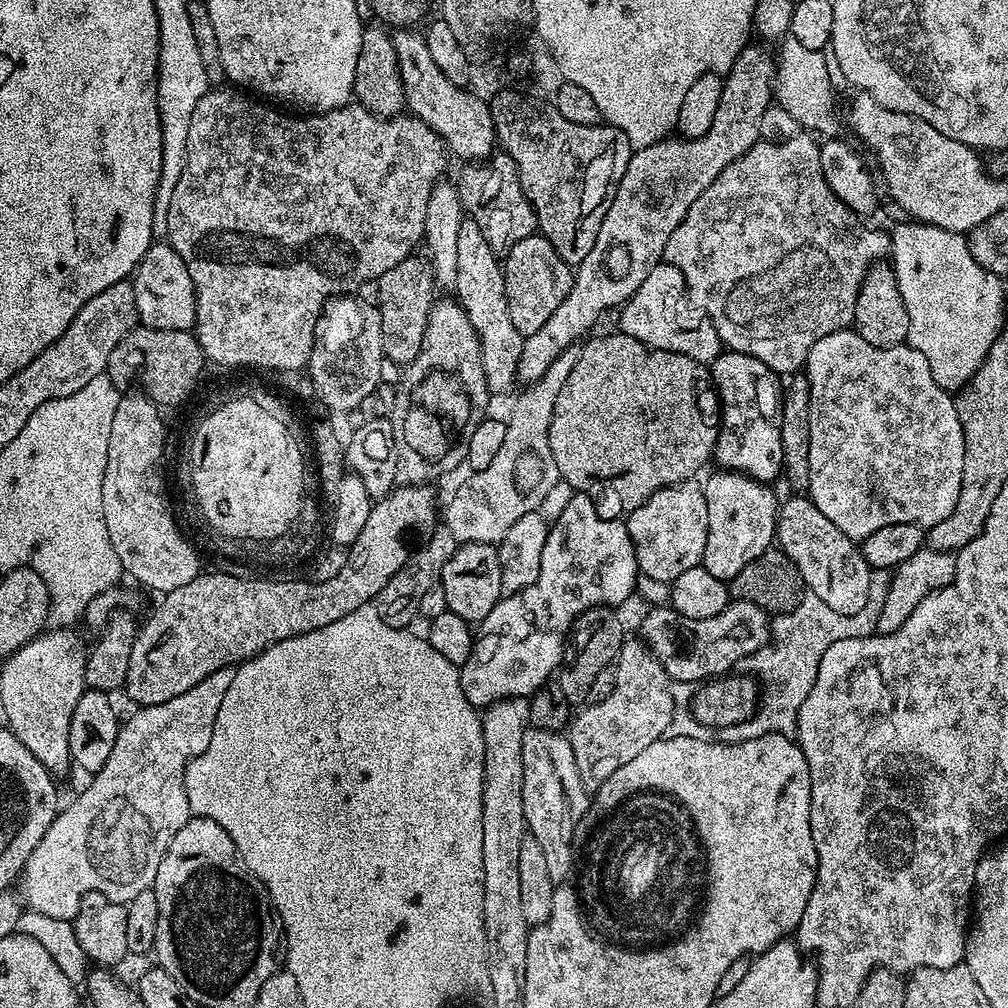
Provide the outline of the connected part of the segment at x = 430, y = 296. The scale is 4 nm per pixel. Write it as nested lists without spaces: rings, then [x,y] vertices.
[[[420,254],[407,256],[394,270],[386,270],[378,281],[380,303],[380,337],[384,358],[407,366],[418,358],[418,350],[422,350],[422,338],[426,334],[426,322],[430,318],[430,310],[438,296],[435,274],[432,271],[431,259],[423,260]]]

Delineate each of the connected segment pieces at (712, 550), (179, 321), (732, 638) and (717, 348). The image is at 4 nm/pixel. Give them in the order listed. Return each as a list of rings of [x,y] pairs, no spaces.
[[[716,470],[716,473],[709,478],[708,481],[703,481],[704,497],[706,498],[706,514],[708,515],[708,533],[706,534],[706,550],[704,551],[704,559],[702,567],[710,570],[710,574],[714,574],[714,578],[731,582],[736,577],[738,570],[742,570],[742,566],[750,566],[750,562],[754,562],[754,558],[758,558],[758,554],[762,554],[767,548],[773,547],[776,538],[776,514],[778,511],[778,499],[771,492],[769,485],[763,480],[755,480],[749,476],[745,476],[739,472],[730,472],[727,470]]]
[[[154,242],[136,267],[132,289],[136,294],[136,318],[145,328],[186,332],[196,327],[196,287],[186,262],[167,242]]]
[[[732,600],[714,618],[686,618],[671,606],[649,607],[639,635],[664,668],[669,681],[692,686],[731,673],[740,659],[753,655],[770,640],[770,616],[754,602]]]
[[[667,262],[656,264],[654,270],[650,270],[650,274],[646,274],[642,286],[638,286],[638,290],[634,290],[631,298],[619,309],[619,331],[623,332],[625,336],[642,342],[648,348],[682,354],[686,358],[694,358],[702,365],[711,365],[713,360],[719,358],[722,351],[718,330],[714,326],[714,322],[707,316],[706,324],[702,324],[702,328],[698,328],[696,334],[680,334],[680,330],[678,330],[680,324],[674,318],[670,320],[670,314],[674,310],[672,306],[676,302],[674,296],[680,296],[680,294],[688,294],[688,287],[684,285],[682,278],[682,270],[678,270],[678,266]]]

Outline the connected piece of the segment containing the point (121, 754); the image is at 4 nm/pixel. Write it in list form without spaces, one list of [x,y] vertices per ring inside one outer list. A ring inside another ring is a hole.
[[[223,667],[208,675],[184,694],[177,698],[168,699],[164,703],[149,704],[139,707],[128,720],[121,723],[118,738],[115,739],[113,752],[106,758],[106,765],[102,770],[93,773],[89,779],[90,784],[64,809],[57,813],[54,822],[46,830],[42,841],[34,848],[27,859],[26,866],[20,875],[21,897],[25,905],[34,912],[45,914],[50,918],[60,918],[62,921],[75,921],[82,897],[88,892],[102,893],[112,902],[127,905],[135,895],[146,889],[146,882],[134,882],[128,886],[114,884],[98,876],[92,866],[86,864],[84,858],[84,834],[88,830],[88,824],[102,814],[104,808],[120,808],[122,800],[130,802],[130,810],[136,810],[140,814],[148,814],[150,820],[156,820],[156,826],[166,828],[170,834],[172,830],[180,830],[188,819],[191,819],[189,799],[186,798],[185,770],[194,755],[199,750],[209,745],[210,734],[217,727],[222,701],[229,694],[230,684],[238,678],[235,667]]]

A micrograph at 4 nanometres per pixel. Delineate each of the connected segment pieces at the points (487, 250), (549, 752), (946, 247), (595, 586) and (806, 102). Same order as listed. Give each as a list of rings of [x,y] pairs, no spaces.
[[[466,218],[462,222],[462,228],[458,230],[458,242],[454,246],[454,254],[458,258],[454,296],[463,306],[464,313],[470,318],[470,324],[474,326],[480,339],[482,370],[486,374],[488,391],[492,394],[508,392],[518,384],[516,371],[525,337],[510,318],[510,306],[506,302],[506,282],[501,261],[486,242],[478,222],[471,218]]]
[[[528,726],[522,738],[522,807],[525,811],[525,822],[531,839],[542,846],[542,854],[546,854],[546,868],[552,868],[552,875],[560,876],[560,868],[568,864],[568,840],[577,843],[574,826],[578,818],[587,814],[590,803],[589,789],[584,787],[578,774],[578,766],[574,762],[574,750],[570,746],[567,735],[541,726]]]
[[[907,222],[890,232],[890,267],[896,274],[896,285],[910,314],[907,343],[917,348],[930,362],[934,382],[949,390],[959,390],[975,374],[987,352],[1002,331],[1000,315],[1004,312],[1004,288],[1001,277],[990,274],[970,254],[967,239],[959,232],[942,230],[933,224]]]
[[[572,494],[572,497],[564,504],[564,509],[556,516],[556,521],[551,521],[548,529],[548,537],[546,538],[546,546],[542,546],[542,566],[538,570],[538,578],[534,578],[534,582],[530,586],[526,586],[526,590],[521,592],[513,592],[505,595],[494,606],[494,610],[490,610],[490,614],[486,614],[484,620],[479,621],[478,631],[475,633],[472,641],[472,653],[465,664],[459,665],[460,685],[466,694],[466,702],[470,702],[472,707],[477,710],[485,710],[492,704],[500,701],[520,702],[523,696],[531,698],[541,687],[549,683],[557,675],[558,669],[565,663],[564,648],[566,652],[566,637],[572,631],[572,625],[576,622],[576,617],[580,616],[586,610],[591,608],[607,608],[609,606],[620,606],[623,600],[633,598],[636,592],[636,580],[640,576],[640,567],[636,561],[634,554],[634,542],[628,533],[628,525],[623,519],[607,520],[602,518],[602,514],[598,514],[596,509],[596,501],[589,496]]]
[[[791,38],[785,39],[783,44],[784,49],[781,50],[780,56],[778,52],[776,60],[775,103],[780,103],[785,114],[804,127],[801,129],[820,138],[839,137],[840,122],[836,118],[836,108],[832,102],[833,69],[830,67],[829,57],[818,50],[806,50],[806,46]]]

